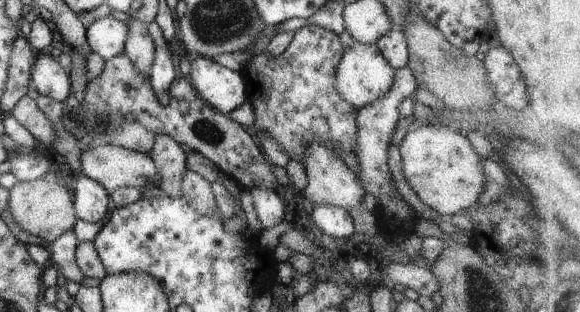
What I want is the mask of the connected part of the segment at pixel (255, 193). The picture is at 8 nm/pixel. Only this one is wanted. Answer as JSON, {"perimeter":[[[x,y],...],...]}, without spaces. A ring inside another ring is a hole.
{"perimeter":[[[252,187],[249,190],[256,214],[262,222],[264,229],[277,225],[280,221],[288,218],[284,210],[284,200],[276,191],[262,187]],[[282,216],[284,217],[282,220]]]}

